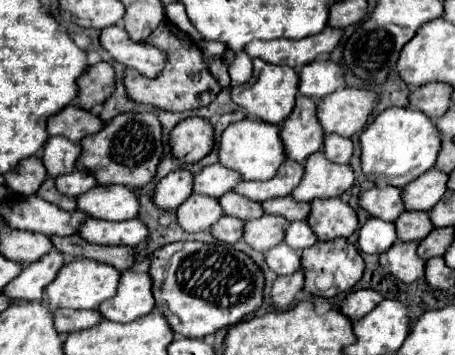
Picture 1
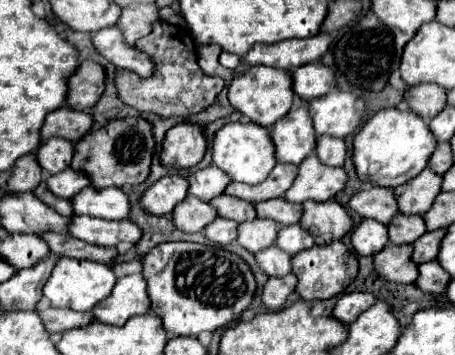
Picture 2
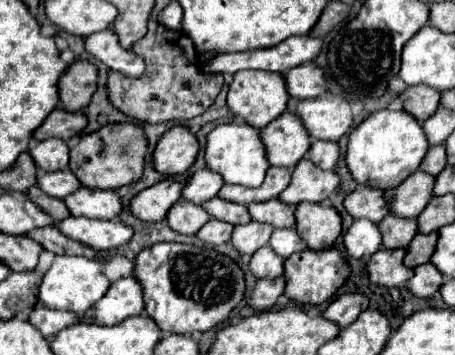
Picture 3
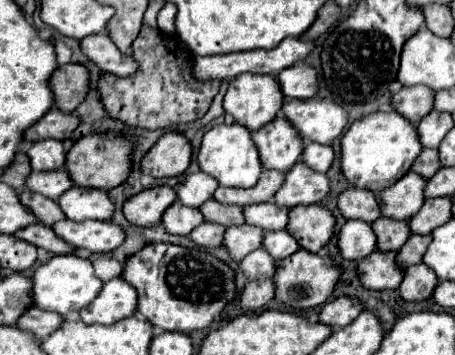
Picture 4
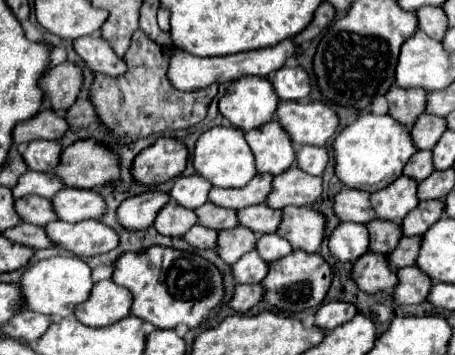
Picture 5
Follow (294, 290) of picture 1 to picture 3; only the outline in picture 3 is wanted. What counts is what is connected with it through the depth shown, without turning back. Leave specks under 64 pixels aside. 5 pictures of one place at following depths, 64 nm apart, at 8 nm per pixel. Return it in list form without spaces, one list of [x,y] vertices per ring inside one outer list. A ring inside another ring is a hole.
[[[280,276],[280,278],[262,278],[256,288],[254,288],[254,294],[252,294],[252,306],[256,310],[268,310],[272,308],[278,298],[284,294],[284,288],[286,288],[286,278]]]

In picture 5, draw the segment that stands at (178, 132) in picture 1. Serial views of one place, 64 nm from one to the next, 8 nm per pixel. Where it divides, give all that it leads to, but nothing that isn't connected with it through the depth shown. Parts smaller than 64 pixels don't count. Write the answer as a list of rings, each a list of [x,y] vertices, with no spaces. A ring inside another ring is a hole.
[[[158,138],[142,150],[132,166],[132,176],[148,186],[158,186],[170,178],[178,178],[188,162],[188,148],[178,138]]]

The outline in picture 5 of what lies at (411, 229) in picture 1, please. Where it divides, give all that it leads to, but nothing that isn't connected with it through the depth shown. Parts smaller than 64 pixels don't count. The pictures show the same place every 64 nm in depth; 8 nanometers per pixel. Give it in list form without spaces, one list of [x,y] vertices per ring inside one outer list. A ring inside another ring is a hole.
[[[380,218],[372,220],[368,224],[368,230],[370,230],[370,250],[380,254],[392,252],[400,242],[400,238],[404,236],[400,224],[390,220],[380,220]]]

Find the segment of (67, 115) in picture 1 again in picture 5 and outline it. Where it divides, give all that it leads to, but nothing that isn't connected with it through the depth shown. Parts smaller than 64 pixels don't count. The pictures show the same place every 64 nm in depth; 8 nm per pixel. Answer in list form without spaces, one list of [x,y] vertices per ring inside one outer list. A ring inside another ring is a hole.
[[[44,108],[42,112],[38,112],[38,116],[26,120],[26,122],[20,122],[14,128],[14,142],[28,144],[36,138],[60,140],[66,130],[68,130],[68,122],[64,120],[64,116],[50,108]]]

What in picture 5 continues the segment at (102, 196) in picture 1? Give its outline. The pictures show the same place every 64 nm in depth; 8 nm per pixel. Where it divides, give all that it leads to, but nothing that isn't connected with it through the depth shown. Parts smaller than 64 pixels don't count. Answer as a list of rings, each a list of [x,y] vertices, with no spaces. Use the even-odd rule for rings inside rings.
[[[66,186],[52,198],[52,206],[60,220],[82,222],[100,220],[106,214],[106,202],[98,190],[80,190]]]

